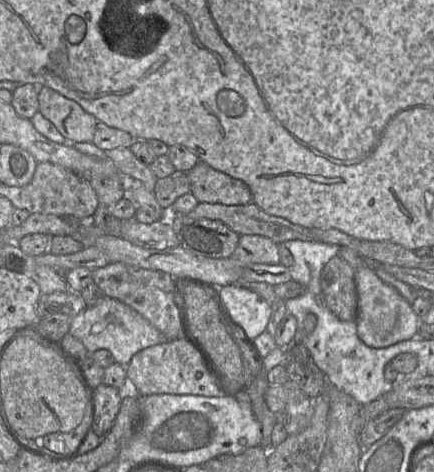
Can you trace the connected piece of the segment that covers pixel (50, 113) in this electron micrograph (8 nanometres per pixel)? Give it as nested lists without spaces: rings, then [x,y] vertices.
[[[43,86],[38,94],[38,111],[65,137],[67,142],[92,142],[98,120],[87,113],[77,102]]]

